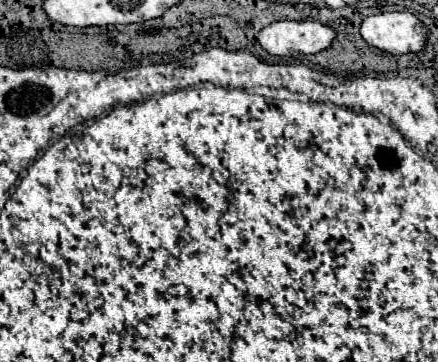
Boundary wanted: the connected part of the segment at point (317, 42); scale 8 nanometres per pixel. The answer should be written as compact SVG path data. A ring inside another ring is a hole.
M282 20L266 26L258 42L274 56L294 56L294 54L316 54L332 46L336 40L336 30L318 20Z

